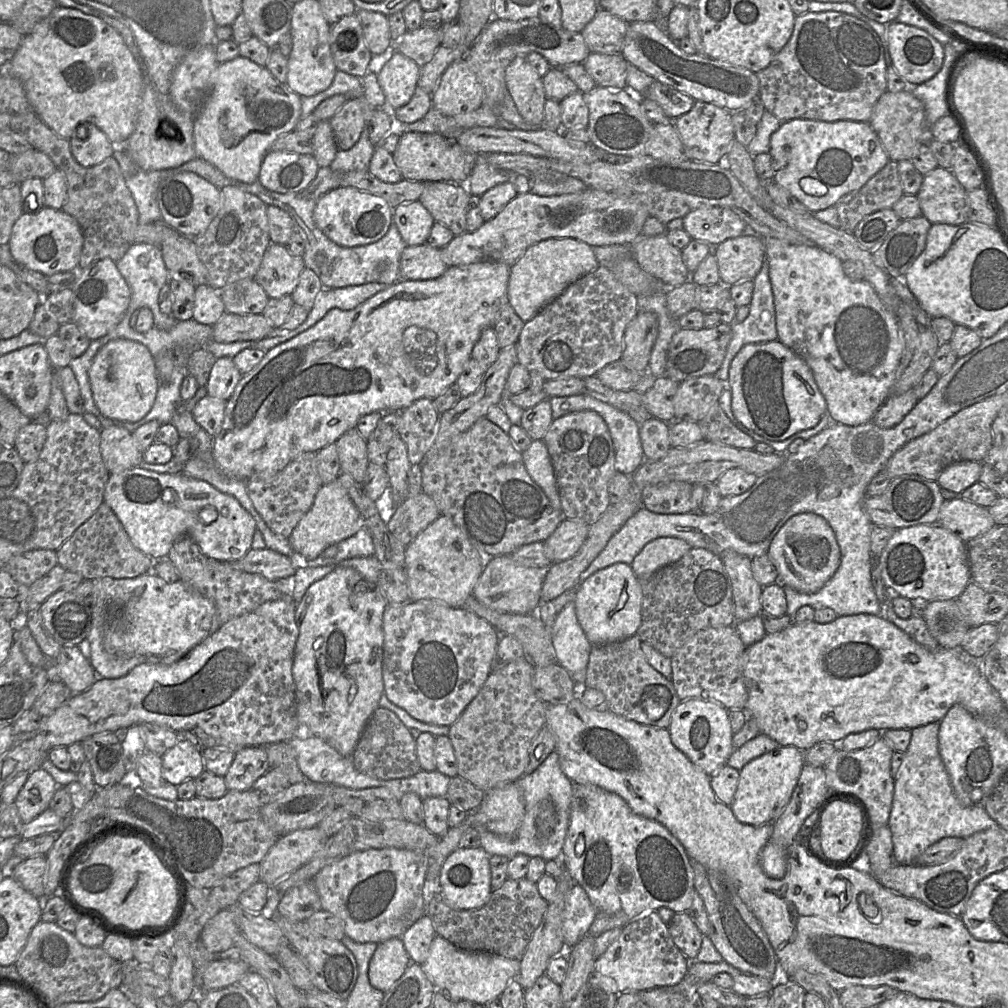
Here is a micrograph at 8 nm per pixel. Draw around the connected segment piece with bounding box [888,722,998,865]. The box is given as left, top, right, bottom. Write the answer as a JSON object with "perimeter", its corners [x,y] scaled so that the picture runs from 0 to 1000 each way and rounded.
{"perimeter":[[[924,716],[904,723],[904,733],[897,746],[896,758],[887,773],[881,819],[885,828],[886,849],[890,857],[907,857],[920,840],[936,831],[959,831],[990,818],[974,799],[956,799],[947,789],[932,748],[932,719],[933,716]]]}

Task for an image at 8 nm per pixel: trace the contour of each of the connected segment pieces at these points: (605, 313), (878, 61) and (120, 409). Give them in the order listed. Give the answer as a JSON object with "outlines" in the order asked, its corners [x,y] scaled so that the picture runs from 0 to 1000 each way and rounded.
{"outlines":[[[[594,264],[592,267],[582,271],[564,283],[556,294],[542,303],[527,317],[521,319],[514,338],[512,339],[514,360],[524,368],[533,368],[541,377],[548,377],[556,374],[581,375],[583,373],[591,373],[592,370],[601,362],[616,357],[621,324],[632,311],[632,293],[627,291],[620,283],[618,283],[602,265]]],[[[830,11],[790,16],[787,33],[765,63],[750,72],[753,97],[771,118],[862,121],[872,96],[880,90],[877,51],[869,32],[846,15]]],[[[127,336],[109,337],[98,346],[88,367],[88,378],[99,410],[127,419],[138,418],[149,408],[159,382],[153,355],[147,345]]]]}

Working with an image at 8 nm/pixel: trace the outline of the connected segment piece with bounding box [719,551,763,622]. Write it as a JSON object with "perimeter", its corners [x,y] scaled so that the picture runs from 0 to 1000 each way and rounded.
{"perimeter":[[[719,547],[713,553],[726,583],[729,617],[736,617],[754,610],[757,582],[747,571],[745,554],[728,547]]]}

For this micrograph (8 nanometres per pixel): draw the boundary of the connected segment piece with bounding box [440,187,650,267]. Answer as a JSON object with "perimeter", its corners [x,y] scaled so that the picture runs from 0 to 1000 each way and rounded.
{"perimeter":[[[585,186],[574,190],[551,194],[536,194],[525,189],[513,192],[491,215],[480,219],[471,229],[451,233],[446,241],[437,247],[437,253],[443,265],[479,259],[496,260],[507,264],[524,245],[544,236],[565,235],[585,244],[625,243],[637,234],[637,225],[644,214],[641,204],[631,195],[612,194]]]}

